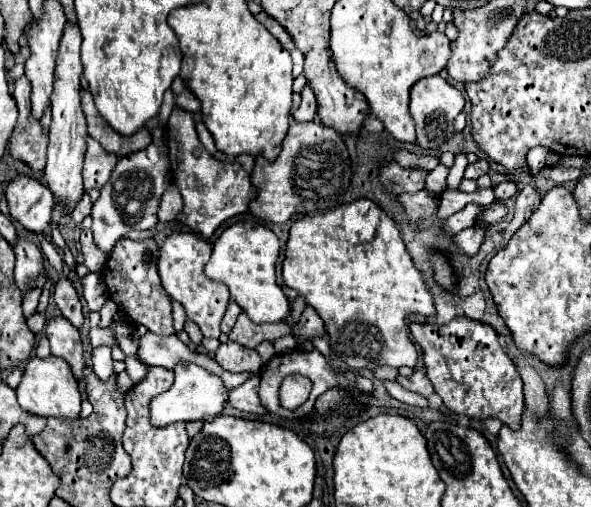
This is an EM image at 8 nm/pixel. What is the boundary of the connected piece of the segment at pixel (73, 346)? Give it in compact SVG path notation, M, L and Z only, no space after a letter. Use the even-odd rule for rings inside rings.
M56 316L48 320L46 336L50 340L50 352L54 356L64 358L70 364L74 376L80 378L84 370L84 358L82 358L82 340L78 328L74 328L70 320L66 320L64 316Z

